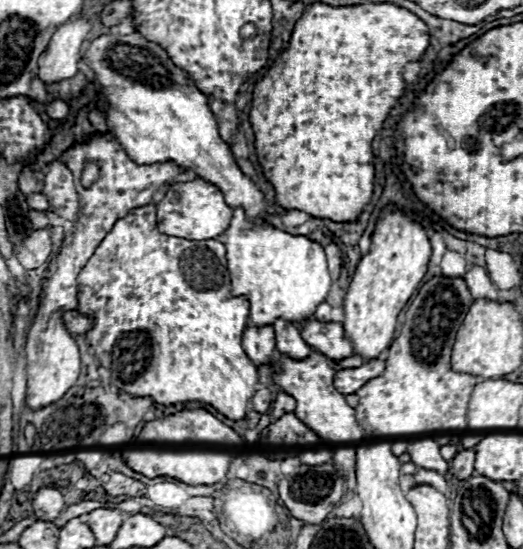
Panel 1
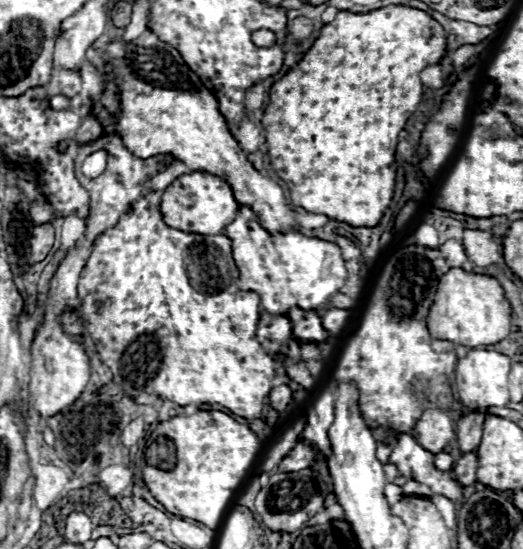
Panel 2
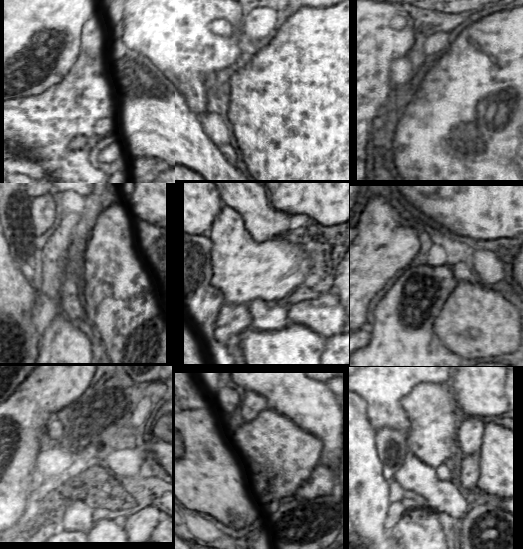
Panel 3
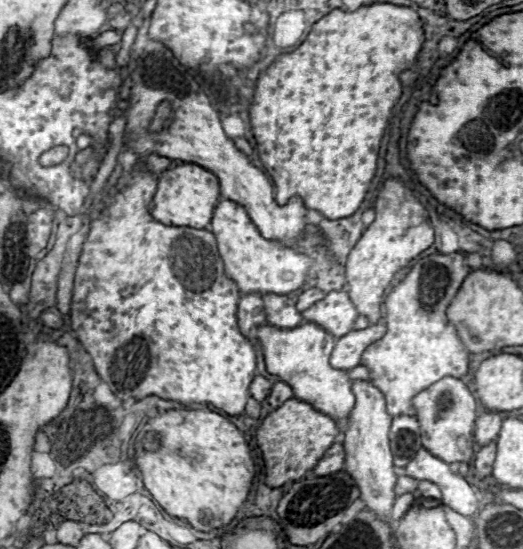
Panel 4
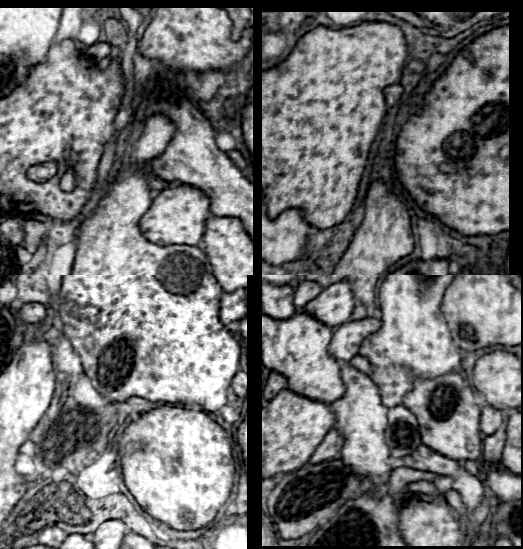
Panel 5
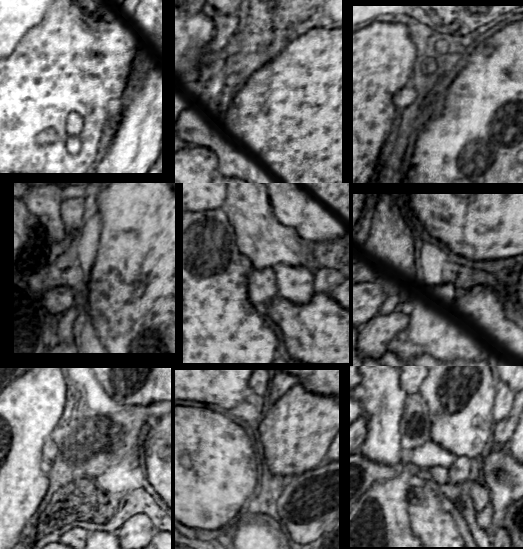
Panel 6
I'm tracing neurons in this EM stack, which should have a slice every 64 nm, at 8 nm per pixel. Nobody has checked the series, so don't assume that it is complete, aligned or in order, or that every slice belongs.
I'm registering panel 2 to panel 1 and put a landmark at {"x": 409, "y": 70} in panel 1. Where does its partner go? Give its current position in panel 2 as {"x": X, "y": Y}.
{"x": 430, "y": 72}

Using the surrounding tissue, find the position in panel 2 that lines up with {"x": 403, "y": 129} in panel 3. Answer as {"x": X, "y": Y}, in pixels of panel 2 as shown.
{"x": 434, "y": 136}

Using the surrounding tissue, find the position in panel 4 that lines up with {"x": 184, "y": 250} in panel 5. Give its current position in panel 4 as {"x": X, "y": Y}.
{"x": 191, "y": 231}

